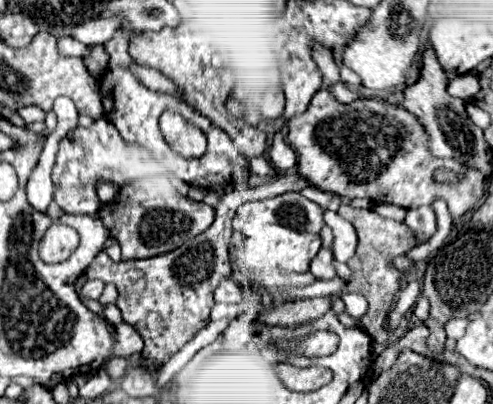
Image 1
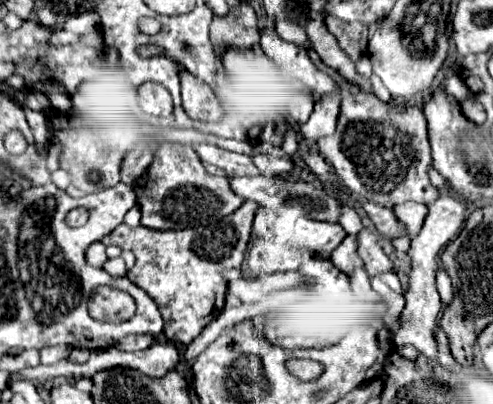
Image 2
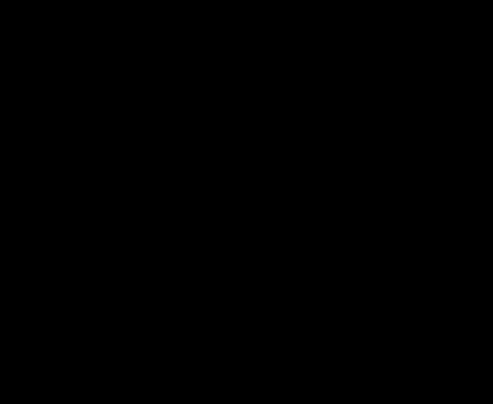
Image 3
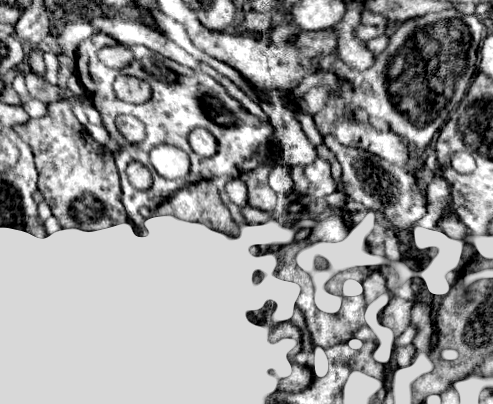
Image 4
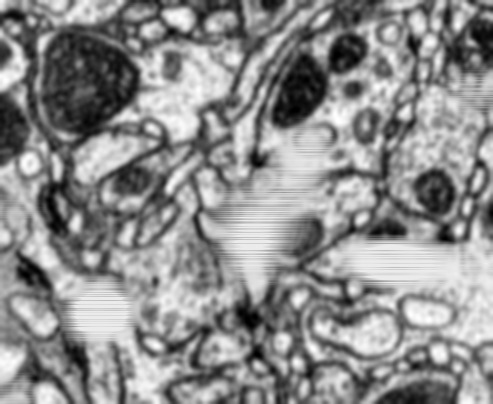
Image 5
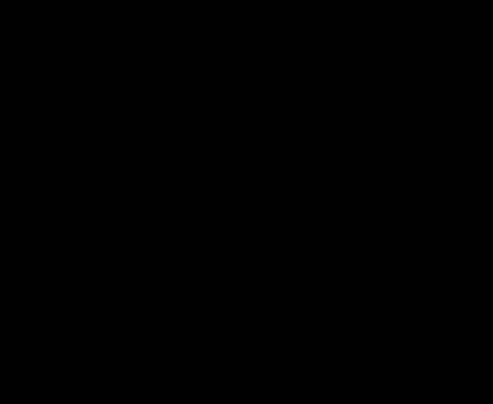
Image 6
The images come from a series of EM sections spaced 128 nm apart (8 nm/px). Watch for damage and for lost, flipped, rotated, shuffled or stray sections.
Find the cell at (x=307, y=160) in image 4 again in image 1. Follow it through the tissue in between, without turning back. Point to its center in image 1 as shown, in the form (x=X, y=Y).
(x=271, y=103)

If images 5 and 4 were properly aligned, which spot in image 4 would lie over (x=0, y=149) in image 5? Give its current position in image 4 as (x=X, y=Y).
(x=490, y=141)

